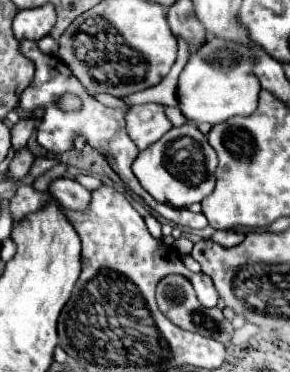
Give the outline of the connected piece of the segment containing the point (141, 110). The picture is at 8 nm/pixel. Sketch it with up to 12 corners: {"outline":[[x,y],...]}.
{"outline":[[132,105],[126,133],[140,151],[172,123],[162,105]]}

